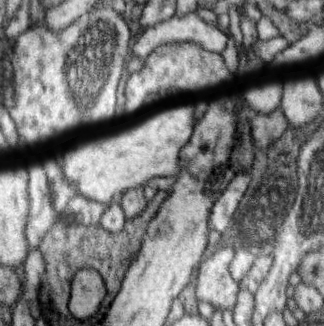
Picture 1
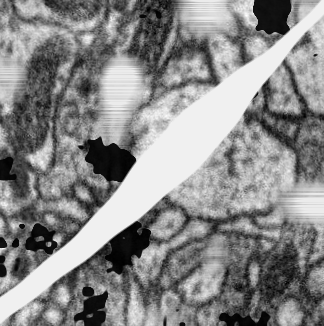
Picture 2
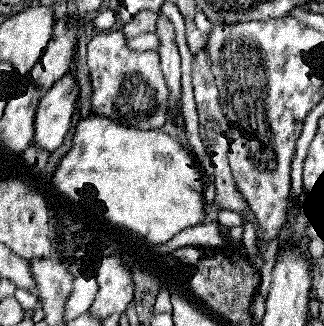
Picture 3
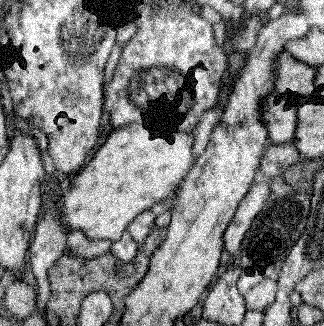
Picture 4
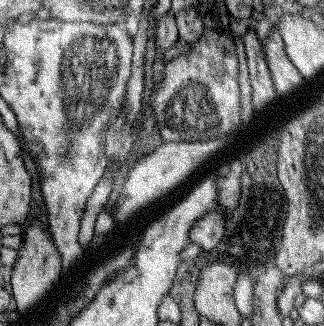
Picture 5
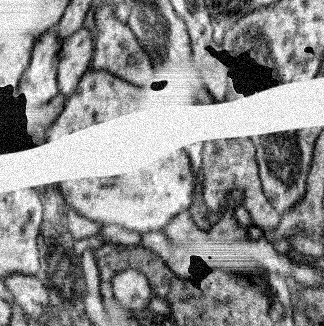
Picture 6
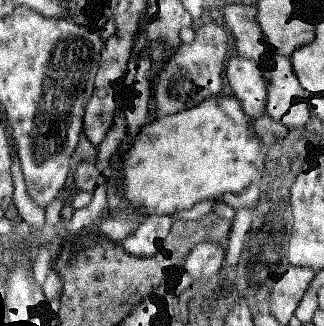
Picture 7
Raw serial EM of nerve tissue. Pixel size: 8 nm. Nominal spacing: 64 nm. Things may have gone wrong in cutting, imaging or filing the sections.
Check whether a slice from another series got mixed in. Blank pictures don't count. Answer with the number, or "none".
none

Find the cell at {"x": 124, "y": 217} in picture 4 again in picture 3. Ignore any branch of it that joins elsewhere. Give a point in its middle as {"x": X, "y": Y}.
{"x": 144, "y": 177}

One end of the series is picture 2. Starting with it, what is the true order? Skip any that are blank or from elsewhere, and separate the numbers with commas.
2, 6, 7, 3, 5, 1, 4

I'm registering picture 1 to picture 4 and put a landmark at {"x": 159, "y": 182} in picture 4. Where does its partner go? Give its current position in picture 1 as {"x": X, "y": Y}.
{"x": 150, "y": 156}

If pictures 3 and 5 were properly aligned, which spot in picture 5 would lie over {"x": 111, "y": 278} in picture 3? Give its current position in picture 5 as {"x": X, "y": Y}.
{"x": 224, "y": 295}

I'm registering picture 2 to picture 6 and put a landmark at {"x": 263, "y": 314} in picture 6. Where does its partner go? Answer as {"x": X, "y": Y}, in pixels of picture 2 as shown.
{"x": 76, "y": 296}

